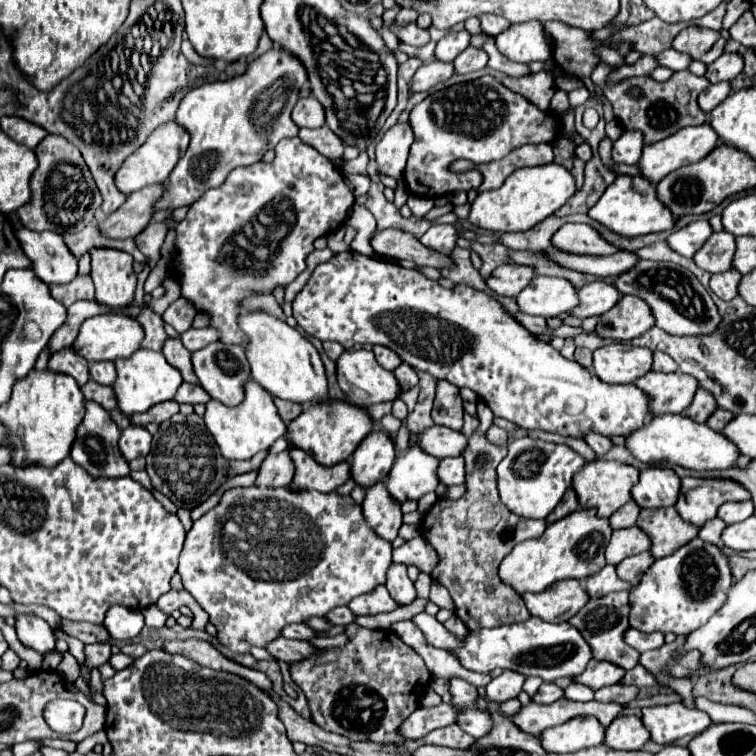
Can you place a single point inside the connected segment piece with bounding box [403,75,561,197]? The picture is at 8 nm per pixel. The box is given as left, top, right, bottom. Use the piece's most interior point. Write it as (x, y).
(482, 121)

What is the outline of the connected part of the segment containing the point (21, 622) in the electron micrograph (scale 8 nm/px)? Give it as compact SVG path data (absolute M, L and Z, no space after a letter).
M21 615L21 617L17 617L15 629L17 629L17 639L25 647L35 649L37 653L55 651L55 643L57 643L55 633L53 633L51 625L47 621L43 621L41 617Z

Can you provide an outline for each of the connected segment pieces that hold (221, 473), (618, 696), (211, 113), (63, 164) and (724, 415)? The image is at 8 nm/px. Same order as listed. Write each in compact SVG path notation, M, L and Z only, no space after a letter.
M173 415L159 425L159 431L153 435L153 449L147 455L147 473L151 477L153 489L175 501L177 507L193 511L197 505L207 501L207 497L217 491L227 477L255 471L265 459L267 451L255 455L249 461L229 461L217 453L217 443L209 435L203 419L199 415Z
M609 685L609 687L601 687L599 691L595 691L595 701L601 701L601 703L629 703L637 697L637 687L633 685Z
M273 47L255 59L243 75L191 89L175 113L175 121L187 129L191 141L171 171L165 193L155 203L155 211L191 205L207 189L219 187L233 169L261 161L263 153L275 149L281 139L295 137L299 127L291 119L291 109L305 83L305 67L301 67L293 55L285 55L285 51Z
M47 135L37 145L35 155L39 159L39 167L31 175L33 199L29 207L21 207L21 211L17 211L23 227L31 231L53 231L59 235L85 229L93 221L95 211L101 207L101 193L79 149L61 135Z
M717 407L713 413L711 413L711 417L705 421L711 429L715 429L715 431L721 431L729 421L733 419L733 415L729 413L729 411L725 411L725 409L721 409L721 407Z

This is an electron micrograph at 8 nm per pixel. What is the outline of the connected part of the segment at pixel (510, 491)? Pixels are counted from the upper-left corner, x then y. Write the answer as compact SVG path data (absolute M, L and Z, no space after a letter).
M521 437L509 445L507 457L497 465L497 489L501 501L519 517L545 519L571 487L573 475L585 465L585 459L567 445L545 443L541 439Z

